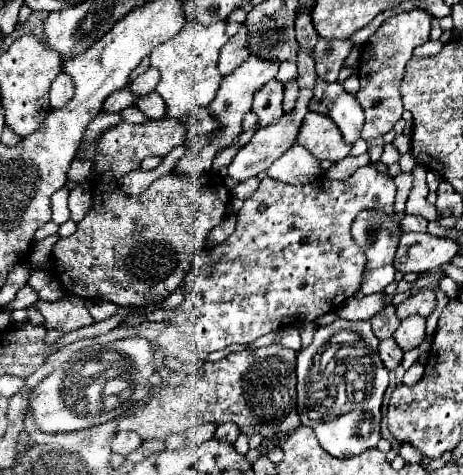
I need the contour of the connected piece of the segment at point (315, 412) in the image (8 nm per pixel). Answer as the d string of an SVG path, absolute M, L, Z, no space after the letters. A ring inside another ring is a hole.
M334 320L316 330L308 348L298 352L298 414L310 426L320 446L334 458L358 456L378 446L382 396L388 388L388 370L378 358L378 338L370 322Z

